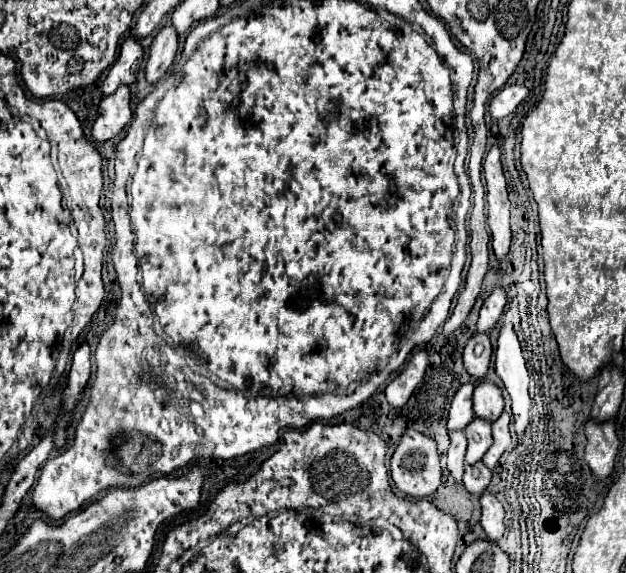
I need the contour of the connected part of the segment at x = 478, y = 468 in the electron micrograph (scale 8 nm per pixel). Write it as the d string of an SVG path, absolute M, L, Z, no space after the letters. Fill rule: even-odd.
M478 461L474 465L466 465L466 469L464 469L464 487L472 495L480 497L486 491L490 479L492 479L492 471L482 461Z

